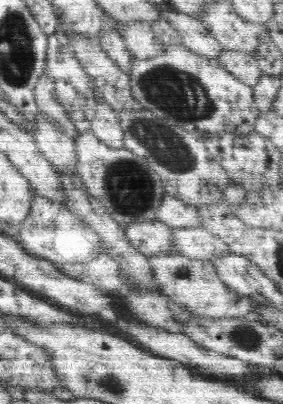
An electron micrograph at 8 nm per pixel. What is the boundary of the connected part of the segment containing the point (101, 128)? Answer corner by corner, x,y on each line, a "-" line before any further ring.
97,99
95,118
90,130
108,147
116,149
123,147
122,128
120,128
120,124
116,120
114,109
103,103
101,99

